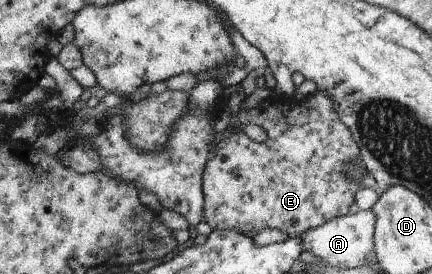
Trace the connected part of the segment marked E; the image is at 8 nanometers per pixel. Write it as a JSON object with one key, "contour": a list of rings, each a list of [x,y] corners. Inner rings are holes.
{"contour":[[[272,92],[266,96],[264,102],[260,102],[258,106],[254,106],[254,108],[246,108],[246,110],[240,108],[238,114],[236,114],[236,123],[244,124],[244,122],[252,122],[252,124],[260,126],[266,134],[266,140],[263,142],[255,142],[242,134],[242,132],[236,132],[236,134],[227,136],[226,138],[223,138],[221,142],[217,143],[214,148],[213,156],[205,161],[204,170],[201,174],[201,191],[203,194],[202,220],[210,226],[211,230],[235,229],[236,232],[240,232],[240,234],[251,236],[255,235],[258,231],[272,229],[286,232],[289,236],[297,235],[305,230],[320,226],[333,218],[344,216],[346,212],[348,212],[350,205],[353,204],[354,194],[356,194],[356,190],[358,190],[358,183],[370,184],[370,181],[365,180],[365,176],[362,172],[364,167],[358,159],[358,145],[352,140],[350,131],[344,126],[344,124],[342,124],[339,116],[336,116],[330,98],[324,96],[324,94],[320,94],[320,92],[313,92],[307,97],[299,97],[296,101],[290,102],[285,101],[285,96],[281,99],[272,98],[270,97],[271,95]],[[346,164],[349,164],[349,168],[354,170],[353,174],[348,170],[342,170]]]}

